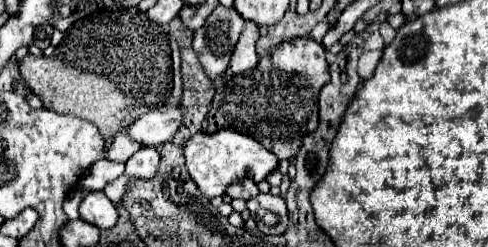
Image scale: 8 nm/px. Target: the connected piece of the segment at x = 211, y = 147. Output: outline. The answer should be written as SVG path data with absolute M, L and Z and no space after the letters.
M219 129L217 133L201 131L185 143L183 155L189 175L193 177L201 193L209 199L225 195L227 185L241 181L243 177L249 177L255 183L259 183L279 165L279 159L273 153L269 153L269 149L265 149L259 141L253 141L253 137L237 133L235 129Z

